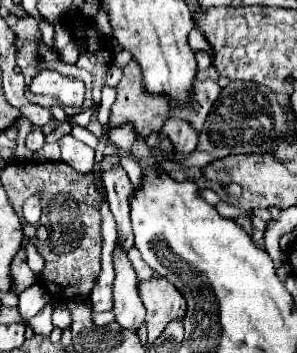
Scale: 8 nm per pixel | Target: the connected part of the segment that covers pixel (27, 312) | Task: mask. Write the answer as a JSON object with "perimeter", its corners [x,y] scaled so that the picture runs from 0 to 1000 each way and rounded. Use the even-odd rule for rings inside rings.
{"perimeter":[[[118,802],[104,813],[91,813],[71,836],[64,836],[64,887],[84,909],[98,909],[104,898],[118,898],[158,858],[172,853],[172,836],[158,830],[158,819],[138,802]]]}

